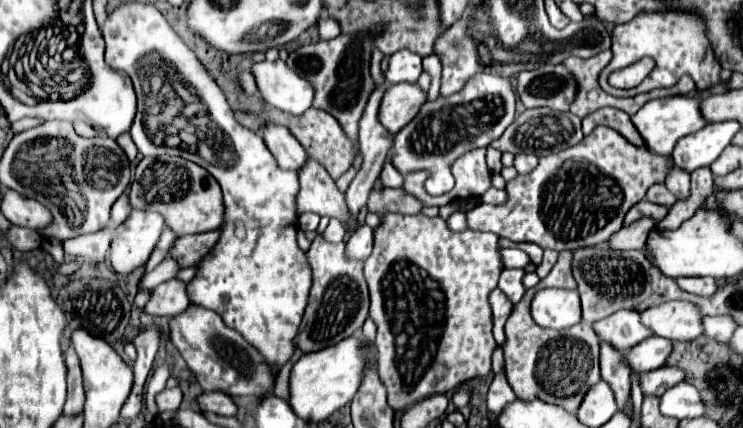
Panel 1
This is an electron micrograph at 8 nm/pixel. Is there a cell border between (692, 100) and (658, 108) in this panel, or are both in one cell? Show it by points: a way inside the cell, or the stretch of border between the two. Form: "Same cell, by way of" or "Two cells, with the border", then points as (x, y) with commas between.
Same cell, by way of (673, 108)

